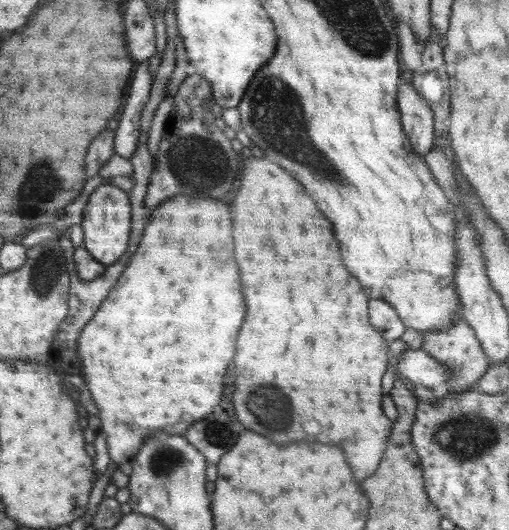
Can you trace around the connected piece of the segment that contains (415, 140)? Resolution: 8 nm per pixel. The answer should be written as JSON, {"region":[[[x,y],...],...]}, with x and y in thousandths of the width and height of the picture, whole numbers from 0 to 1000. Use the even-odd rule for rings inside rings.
{"region":[[[790,145],[780,172],[780,204],[794,251],[807,266],[807,283],[835,294],[853,275],[853,215],[841,192]]]}

